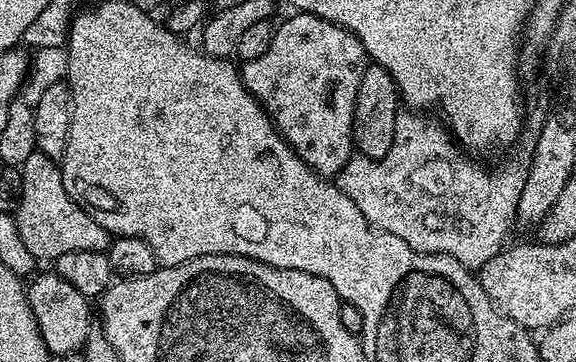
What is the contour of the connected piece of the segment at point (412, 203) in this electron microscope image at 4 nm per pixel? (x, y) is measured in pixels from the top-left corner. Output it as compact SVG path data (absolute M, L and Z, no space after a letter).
M412 110L401 111L396 118L392 143L388 145L388 151L380 159L371 160L359 154L349 156L348 161L345 162L344 167L338 173L340 189L352 199L354 206L358 206L358 210L362 210L362 214L373 228L381 228L383 232L389 232L390 234L398 234L398 238L402 238L402 242L409 244L415 252L437 252L439 256L454 258L459 264L466 266L470 270L479 270L486 262L490 262L490 258L494 258L502 251L506 244L504 239L507 238L508 231L513 231L514 213L518 206L518 198L522 194L522 186L526 180L526 174L528 173L527 163L523 159L521 161L508 160L501 168L496 168L493 172L487 172L486 169L479 168L472 161L475 159L469 158L457 147L447 127L441 126L435 119L433 119L434 121L427 120L424 116L427 115L417 114Z

